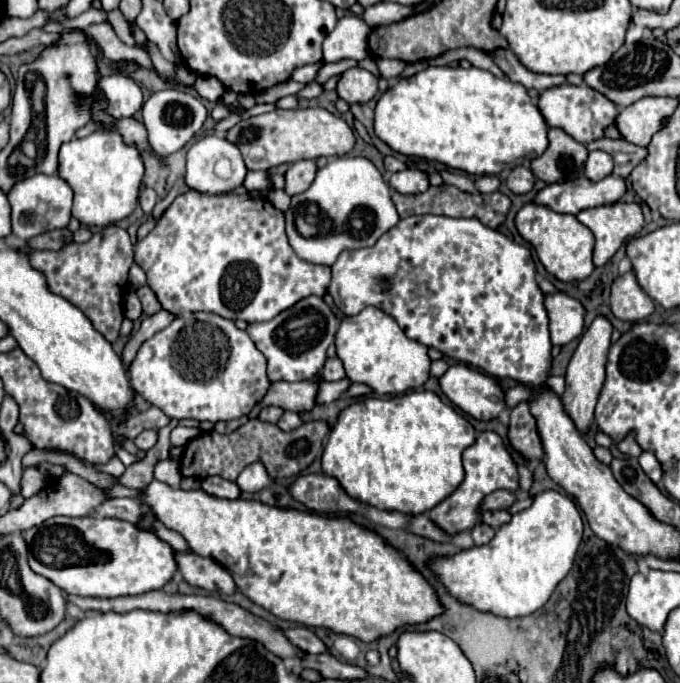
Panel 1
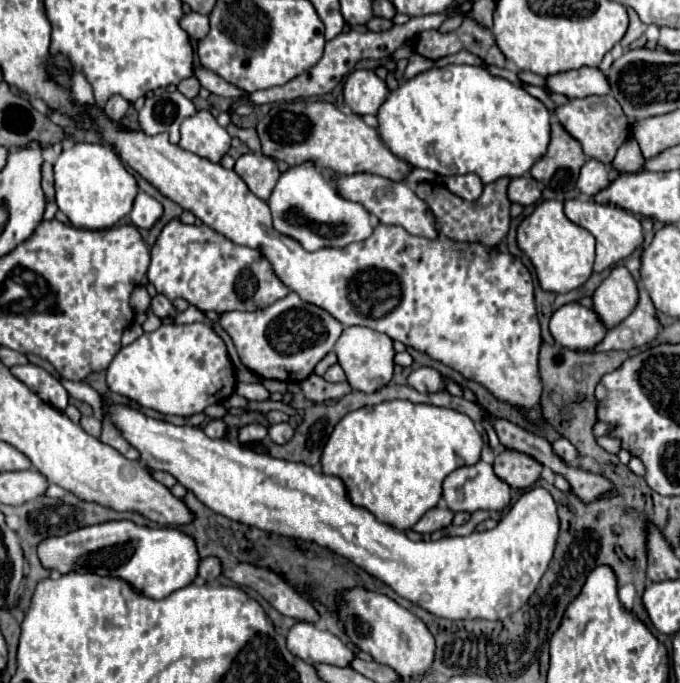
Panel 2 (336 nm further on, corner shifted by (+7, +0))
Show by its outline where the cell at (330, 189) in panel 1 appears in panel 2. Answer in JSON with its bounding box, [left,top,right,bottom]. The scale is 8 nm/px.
[268,162,372,252]

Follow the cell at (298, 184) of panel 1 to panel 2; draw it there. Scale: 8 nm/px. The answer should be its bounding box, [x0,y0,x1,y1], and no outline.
[234,152,280,200]

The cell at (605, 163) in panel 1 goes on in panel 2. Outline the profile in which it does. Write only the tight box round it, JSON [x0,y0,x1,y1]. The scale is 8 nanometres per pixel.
[576,160,610,196]

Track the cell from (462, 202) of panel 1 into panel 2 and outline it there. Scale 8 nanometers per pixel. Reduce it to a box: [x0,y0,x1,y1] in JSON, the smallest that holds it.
[416,178,510,248]

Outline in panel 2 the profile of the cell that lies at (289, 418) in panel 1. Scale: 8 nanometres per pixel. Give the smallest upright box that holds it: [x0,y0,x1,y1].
[268,422,294,444]

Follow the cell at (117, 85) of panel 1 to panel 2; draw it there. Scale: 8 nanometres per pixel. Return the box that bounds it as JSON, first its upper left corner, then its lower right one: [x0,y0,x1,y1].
[104,96,130,122]

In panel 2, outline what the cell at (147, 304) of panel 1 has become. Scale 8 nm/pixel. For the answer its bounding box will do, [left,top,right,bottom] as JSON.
[152,294,176,318]

